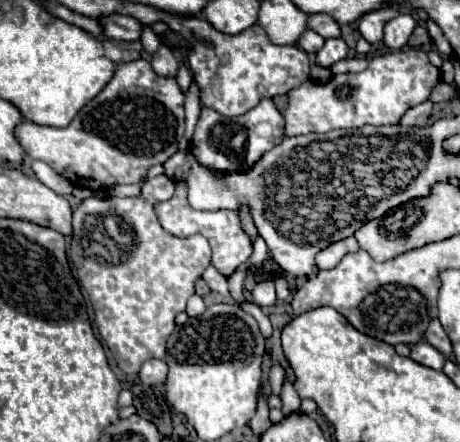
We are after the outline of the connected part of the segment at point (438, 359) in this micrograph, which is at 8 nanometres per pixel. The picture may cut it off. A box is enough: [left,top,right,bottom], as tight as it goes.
[410,340,444,370]

